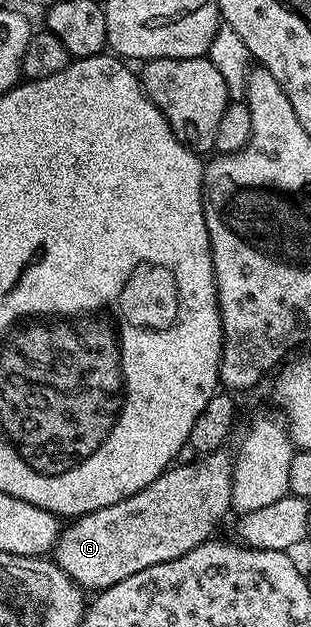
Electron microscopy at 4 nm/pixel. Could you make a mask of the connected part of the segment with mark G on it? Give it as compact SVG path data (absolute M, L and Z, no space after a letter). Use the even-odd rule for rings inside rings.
M229 450L206 452L192 462L166 468L162 476L143 486L143 490L131 494L131 498L76 517L70 528L69 525L62 527L57 546L51 553L52 559L81 589L100 590L115 586L115 582L123 582L123 578L131 578L131 574L139 574L139 570L147 570L147 566L159 566L159 562L171 562L195 550L195 546L216 533L213 531L220 526L221 519L230 515L234 459L234 453Z

